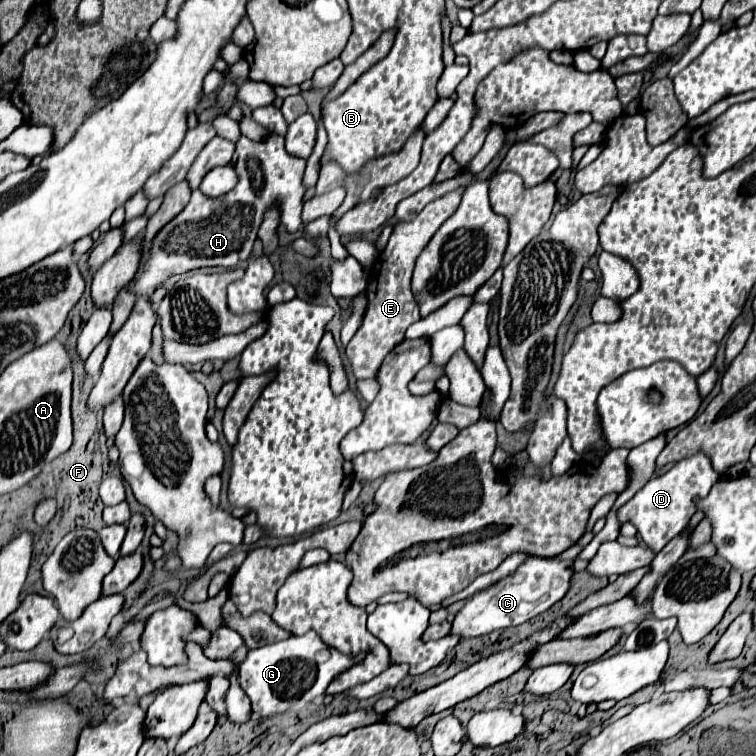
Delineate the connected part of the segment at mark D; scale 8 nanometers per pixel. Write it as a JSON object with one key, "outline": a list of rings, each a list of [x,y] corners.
{"outline":[[[705,454],[689,456],[681,462],[677,462],[667,474],[653,476],[629,502],[625,502],[617,510],[617,520],[621,524],[631,522],[637,526],[639,536],[645,540],[645,544],[658,553],[661,548],[681,530],[687,526],[689,518],[695,514],[693,510],[693,496],[705,496],[705,492],[711,490],[713,482],[719,478],[719,474],[711,468],[709,458]]]}

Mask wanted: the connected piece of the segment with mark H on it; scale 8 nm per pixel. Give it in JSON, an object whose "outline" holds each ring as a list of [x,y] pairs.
{"outline":[[[267,134],[263,140],[251,140],[247,136],[241,136],[237,140],[237,148],[233,154],[233,168],[239,176],[239,182],[233,190],[229,190],[223,196],[217,198],[209,198],[205,194],[201,194],[199,190],[193,190],[189,204],[183,208],[183,212],[179,212],[171,222],[167,222],[151,240],[149,248],[145,238],[141,240],[141,264],[139,270],[133,278],[133,282],[127,286],[127,290],[135,296],[151,296],[153,290],[165,282],[169,276],[173,274],[183,274],[187,270],[193,268],[205,268],[205,266],[225,266],[225,268],[233,268],[239,262],[243,262],[245,258],[249,258],[251,254],[251,246],[255,242],[263,216],[267,210],[271,210],[275,204],[279,208],[279,224],[283,224],[287,228],[287,232],[297,232],[301,228],[301,206],[303,206],[303,194],[305,188],[301,184],[303,178],[303,170],[305,170],[305,160],[299,156],[293,156],[285,150],[285,142],[283,136],[279,134]]]}

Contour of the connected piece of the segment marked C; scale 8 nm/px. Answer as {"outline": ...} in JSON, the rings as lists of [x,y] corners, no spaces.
{"outline":[[[529,558],[513,574],[509,574],[507,578],[499,580],[497,584],[475,594],[457,612],[449,634],[461,636],[461,638],[483,636],[483,634],[489,634],[499,628],[523,624],[523,622],[531,620],[533,616],[549,610],[569,590],[569,580],[573,574],[571,564],[573,562],[561,562],[561,560],[549,560],[549,558]]]}

